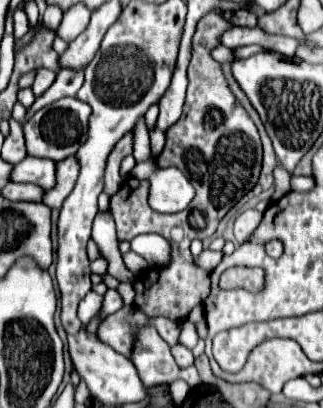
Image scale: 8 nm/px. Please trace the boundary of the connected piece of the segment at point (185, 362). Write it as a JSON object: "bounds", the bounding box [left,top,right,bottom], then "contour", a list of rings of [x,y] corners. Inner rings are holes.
{"bounds":[172,344,194,368],"contour":[[[182,344],[172,346],[172,354],[174,354],[174,358],[178,360],[178,366],[182,364],[182,366],[186,368],[186,366],[190,366],[190,364],[194,362],[194,354],[192,354],[192,350],[186,348],[186,346],[182,346]]]}

